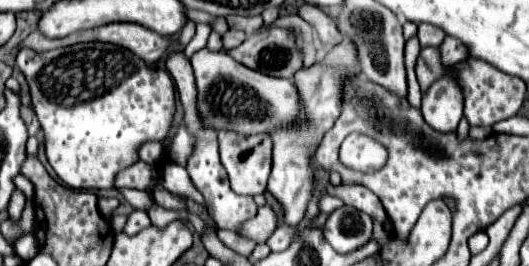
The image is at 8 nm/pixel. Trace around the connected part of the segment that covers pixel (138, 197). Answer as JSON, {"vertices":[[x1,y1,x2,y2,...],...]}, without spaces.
{"vertices":[[122,188,119,189,119,192,135,209,148,211,153,204,153,201,145,191]]}

